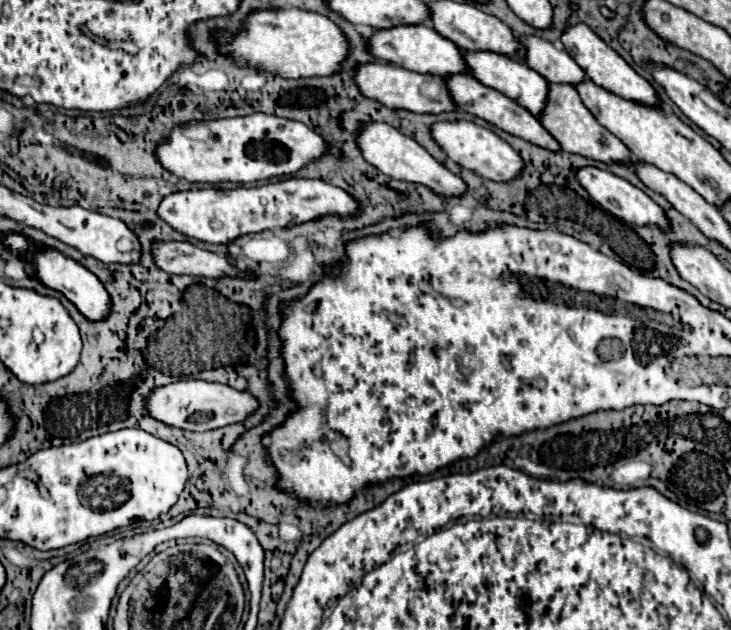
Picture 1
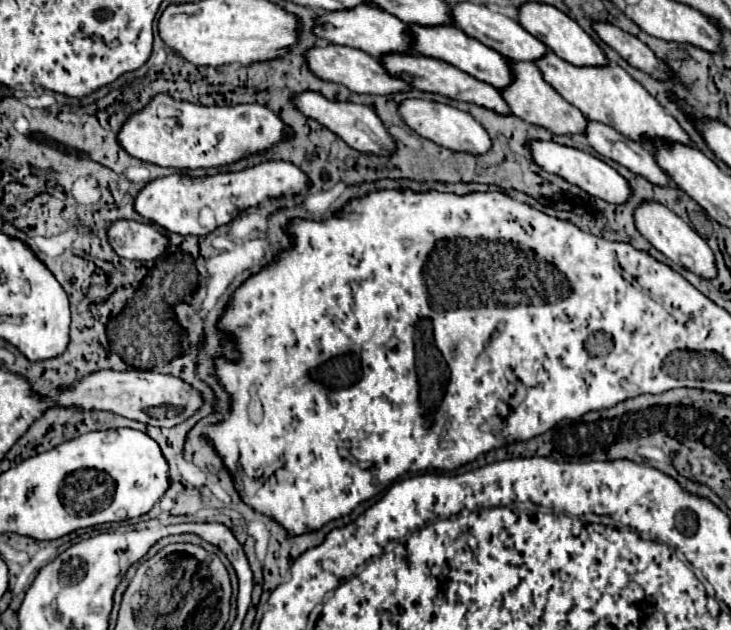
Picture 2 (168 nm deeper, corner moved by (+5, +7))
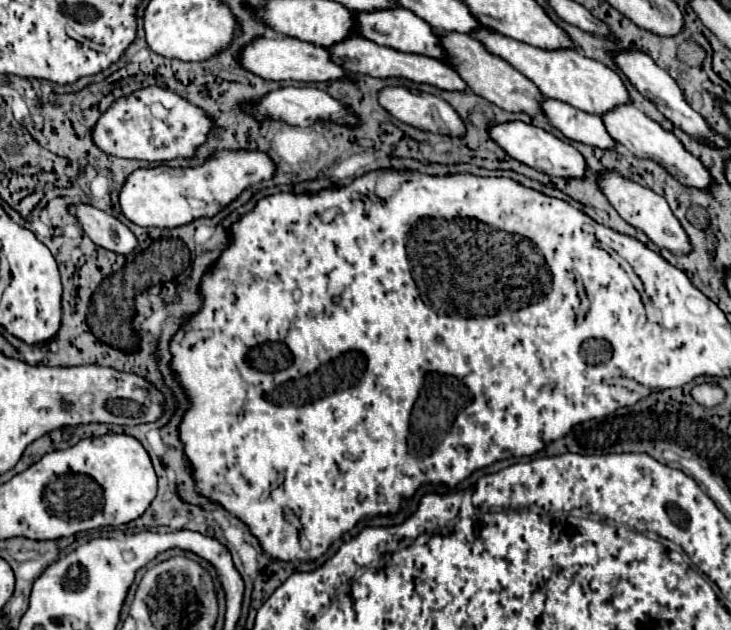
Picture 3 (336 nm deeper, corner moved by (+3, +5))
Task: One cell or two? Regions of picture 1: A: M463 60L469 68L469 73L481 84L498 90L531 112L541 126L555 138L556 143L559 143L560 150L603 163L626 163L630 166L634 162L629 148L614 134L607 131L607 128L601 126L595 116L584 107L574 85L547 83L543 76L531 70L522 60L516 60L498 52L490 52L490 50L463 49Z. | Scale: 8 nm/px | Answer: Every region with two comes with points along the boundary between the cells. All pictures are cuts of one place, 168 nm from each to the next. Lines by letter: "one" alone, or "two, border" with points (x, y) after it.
A: two, border (547, 83), (546, 102), (542, 110), (535, 116)

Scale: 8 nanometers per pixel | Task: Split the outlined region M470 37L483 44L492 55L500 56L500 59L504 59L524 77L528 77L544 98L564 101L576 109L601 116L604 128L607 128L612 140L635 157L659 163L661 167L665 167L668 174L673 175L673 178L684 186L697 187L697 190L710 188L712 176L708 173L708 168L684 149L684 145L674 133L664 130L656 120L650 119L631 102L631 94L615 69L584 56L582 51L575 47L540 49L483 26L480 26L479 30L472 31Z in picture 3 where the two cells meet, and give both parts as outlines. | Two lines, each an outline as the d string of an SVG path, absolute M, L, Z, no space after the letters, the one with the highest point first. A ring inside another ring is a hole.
M480 26L479 30L472 31L470 37L483 44L492 55L500 56L500 59L504 59L524 77L528 77L538 87L544 98L564 101L576 109L598 116L602 116L614 107L631 103L631 94L622 82L619 72L610 69L600 61L584 56L582 51L575 47L540 49L540 47L516 41L516 39L508 38L507 35L483 26Z
M632 102L606 111L602 114L601 119L604 128L607 128L608 135L612 136L612 140L615 140L617 145L623 146L635 157L659 163L661 167L665 167L668 174L673 175L673 178L676 178L677 182L684 186L697 187L697 190L710 188L712 176L711 173L708 173L708 168L684 149L684 145L674 136L674 133L664 130L656 120L646 116Z

